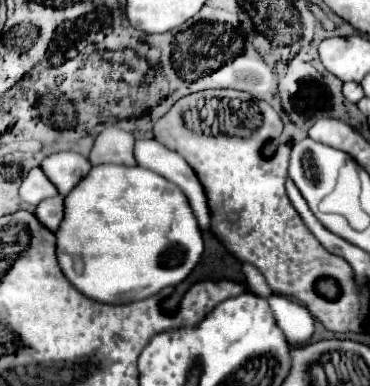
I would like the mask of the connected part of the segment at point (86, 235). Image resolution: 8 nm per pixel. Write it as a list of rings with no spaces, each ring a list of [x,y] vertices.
[[[102,164],[102,166],[94,166],[90,170],[90,174],[86,178],[80,180],[80,184],[66,196],[64,200],[66,204],[66,214],[64,214],[64,220],[56,232],[56,238],[58,238],[58,262],[60,262],[60,268],[64,272],[64,276],[88,298],[92,300],[98,300],[98,302],[104,302],[104,304],[130,304],[130,302],[136,302],[136,300],[144,300],[148,296],[154,296],[158,294],[162,288],[166,286],[176,286],[180,284],[192,270],[194,266],[200,262],[200,256],[204,252],[204,242],[202,242],[202,232],[198,228],[198,222],[196,222],[196,216],[192,214],[192,208],[184,196],[184,192],[176,186],[176,184],[170,184],[170,180],[158,176],[156,172],[148,170],[148,168],[142,168],[142,166],[116,166],[116,164]]]

